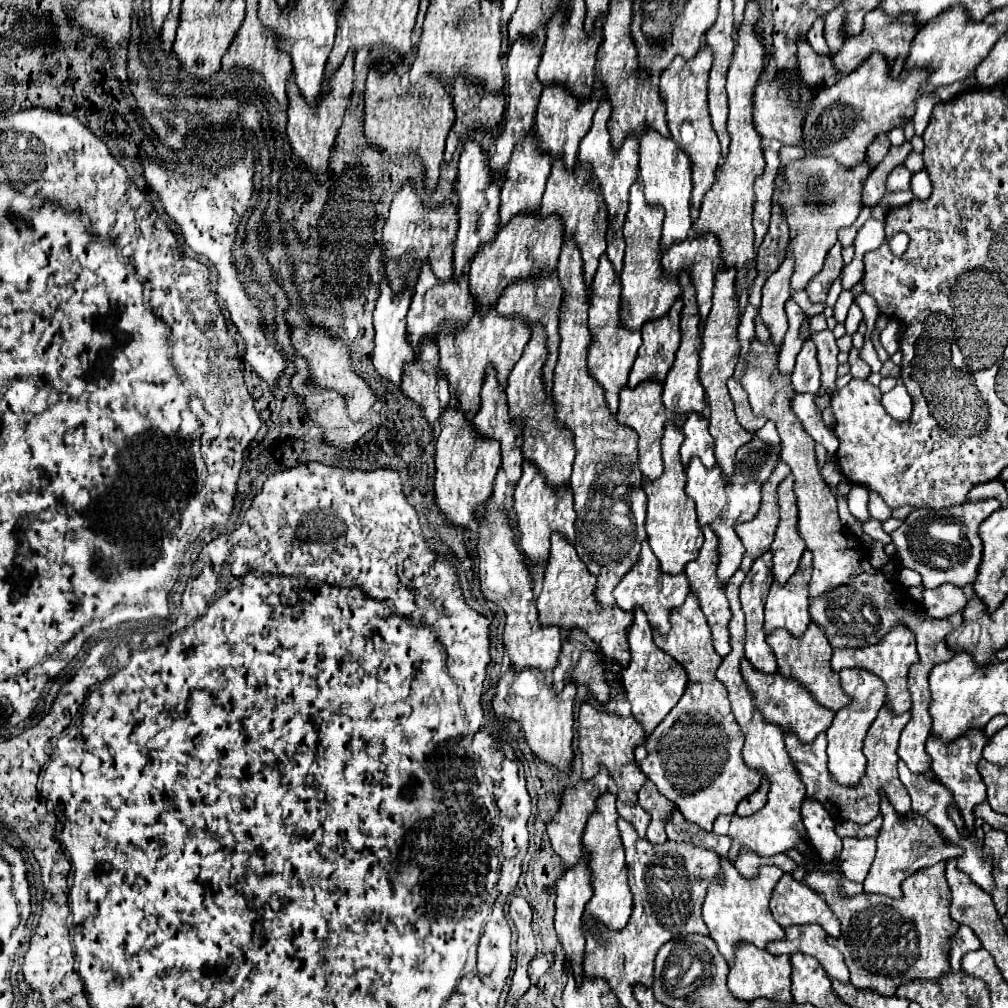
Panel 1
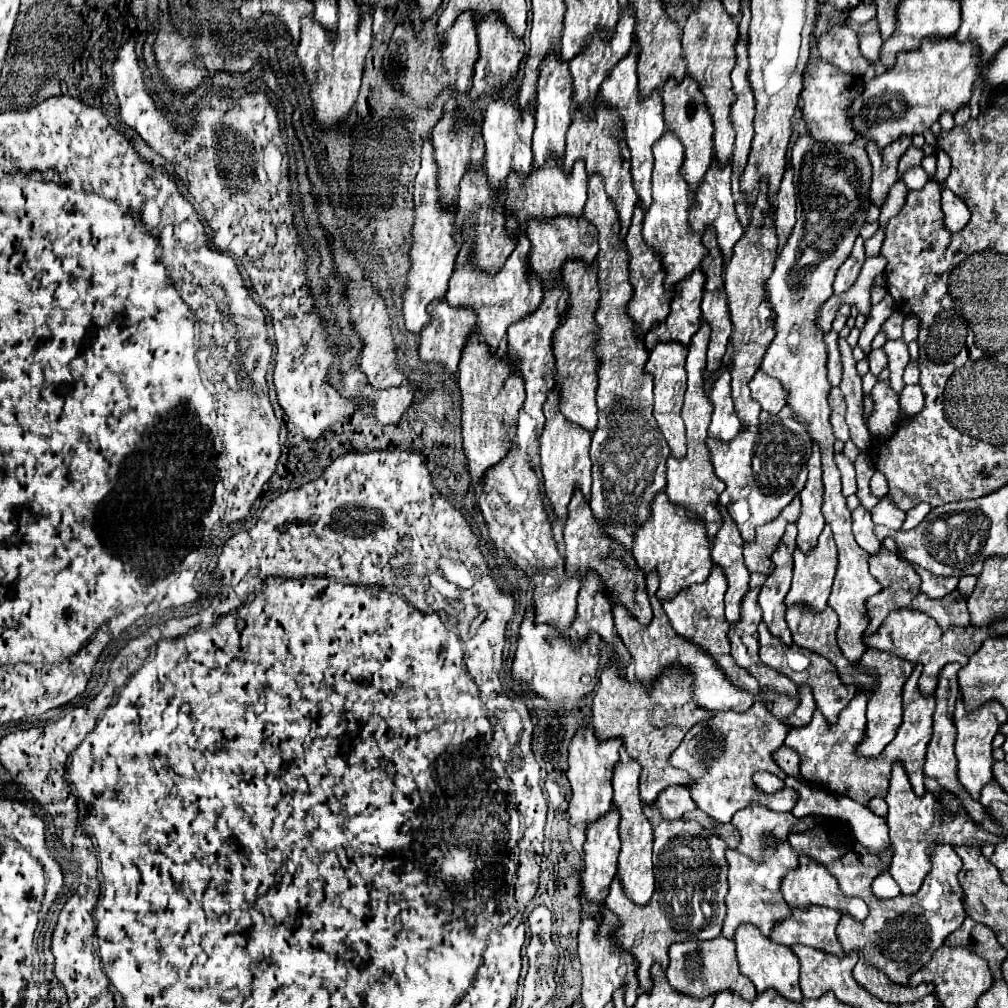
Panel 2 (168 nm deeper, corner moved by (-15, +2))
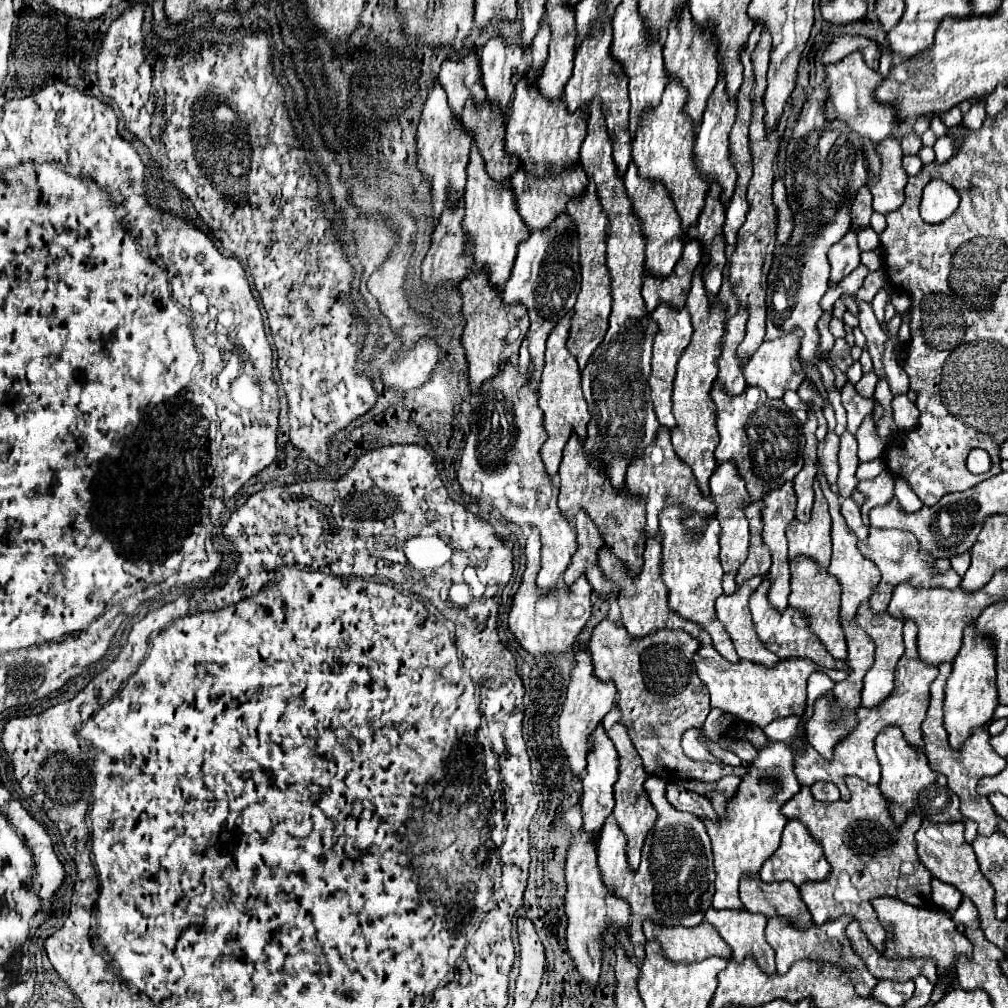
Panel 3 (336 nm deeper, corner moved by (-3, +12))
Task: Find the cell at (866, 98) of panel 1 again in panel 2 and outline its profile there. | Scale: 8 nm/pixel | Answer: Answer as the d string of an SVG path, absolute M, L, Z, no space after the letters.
M927 38L923 40L923 46L915 52L901 52L897 56L897 64L889 68L885 74L875 76L865 84L863 94L853 102L853 124L855 128L869 140L877 142L879 148L885 148L887 144L895 142L903 134L923 134L929 130L943 112L955 114L959 108L967 106L975 88L975 82L983 78L985 64L979 64L979 58L975 56L975 44L967 44L951 38Z

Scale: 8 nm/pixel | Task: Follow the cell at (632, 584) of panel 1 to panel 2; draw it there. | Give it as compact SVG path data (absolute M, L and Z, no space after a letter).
M665 492L655 494L655 500L651 504L651 520L635 532L631 550L645 574L649 574L651 570L659 572L659 600L669 600L691 584L705 582L713 568L711 542L707 540L707 532L703 532L703 524L695 524L695 520L691 520L691 516L683 512L683 508L675 508L675 504L667 500Z

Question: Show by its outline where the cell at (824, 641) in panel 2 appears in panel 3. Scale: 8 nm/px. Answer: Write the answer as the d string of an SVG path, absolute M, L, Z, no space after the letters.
M803 558L803 562L791 562L789 608L805 614L809 630L819 638L819 642L823 642L833 658L847 660L847 644L839 626L839 584L835 584L835 580L827 572L819 572L819 566L807 562L807 558Z

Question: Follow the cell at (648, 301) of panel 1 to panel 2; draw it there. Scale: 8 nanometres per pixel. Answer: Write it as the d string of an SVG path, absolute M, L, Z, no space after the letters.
M665 132L657 144L653 146L655 166L653 166L653 204L645 214L643 222L643 238L645 242L659 250L663 266L667 270L665 286L671 288L679 280L687 278L695 268L699 268L705 246L701 242L699 232L691 232L689 224L689 206L691 206L691 190L687 188L683 176L679 176L679 164L683 164L683 144L673 132Z

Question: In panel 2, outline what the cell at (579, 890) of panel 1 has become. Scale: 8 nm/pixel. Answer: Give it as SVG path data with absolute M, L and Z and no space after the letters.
M615 806L607 812L607 816L601 816L591 828L587 828L587 842L583 846L585 850L585 870L581 872L581 902L583 900L595 900L603 902L609 892L609 884L615 878L617 872L617 858L619 858L619 812Z

